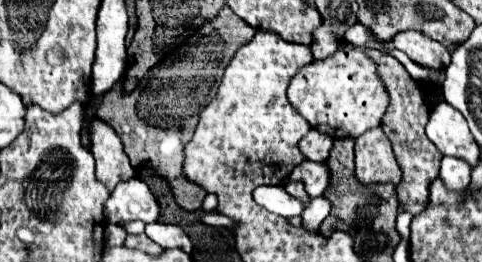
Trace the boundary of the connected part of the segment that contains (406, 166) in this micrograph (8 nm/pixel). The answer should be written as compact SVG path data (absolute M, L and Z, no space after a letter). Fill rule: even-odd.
M369 50L367 54L371 56L371 60L377 66L377 74L391 98L387 112L383 114L383 122L381 128L385 132L385 136L391 140L393 144L393 152L395 158L401 166L403 178L397 184L397 200L399 200L399 212L409 212L409 214L419 214L425 204L427 204L427 196L429 196L429 184L439 176L439 164L441 164L441 152L431 144L431 140L425 134L425 124L429 120L429 114L433 110L433 102L431 102L431 86L419 80L413 80L409 76L409 72L403 68L403 64L399 60L395 60L389 54L383 54L379 50Z

